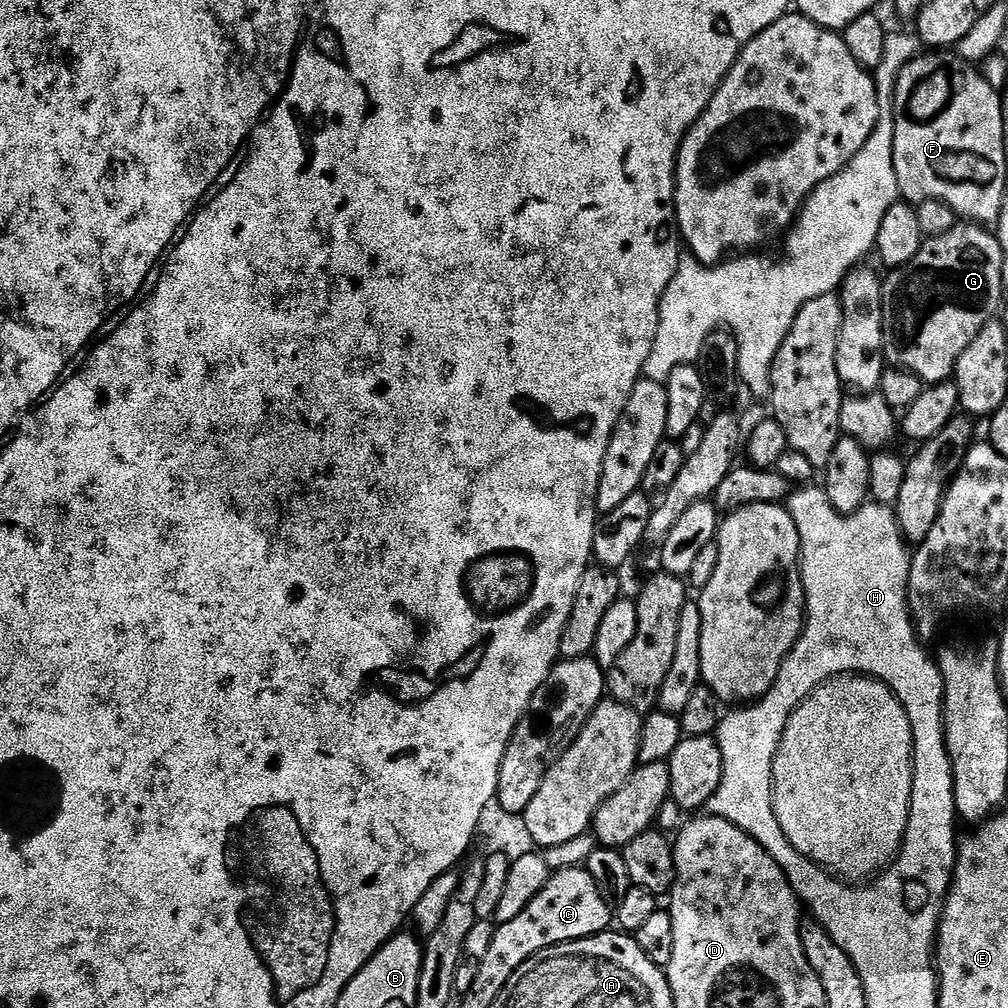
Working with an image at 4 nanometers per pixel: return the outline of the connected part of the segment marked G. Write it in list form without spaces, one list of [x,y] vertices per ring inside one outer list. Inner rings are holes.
[[[958,222],[953,228],[946,230],[946,234],[925,239],[918,250],[918,254],[914,254],[914,258],[909,264],[903,264],[901,268],[891,269],[887,273],[889,276],[885,275],[882,280],[880,297],[882,298],[882,322],[884,323],[885,361],[897,370],[912,372],[919,380],[923,380],[925,385],[951,381],[956,371],[958,358],[962,358],[962,350],[966,350],[966,346],[970,346],[970,342],[974,342],[974,338],[978,338],[981,330],[993,323],[994,317],[1001,311],[1000,299],[1003,298],[1004,287],[1006,287],[1006,281],[1002,276],[1002,266],[1005,263],[1006,261],[1002,258],[1000,241],[987,227],[975,222]]]

